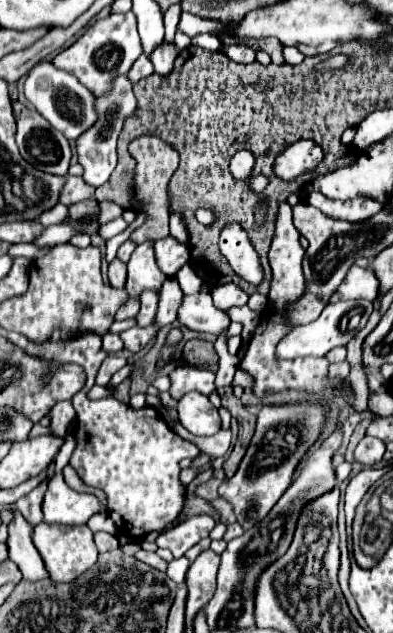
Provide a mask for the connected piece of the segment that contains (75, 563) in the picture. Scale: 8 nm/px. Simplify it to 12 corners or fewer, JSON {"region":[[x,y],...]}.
{"region":[[87,526],[33,528],[51,580],[73,582],[97,562]]}

